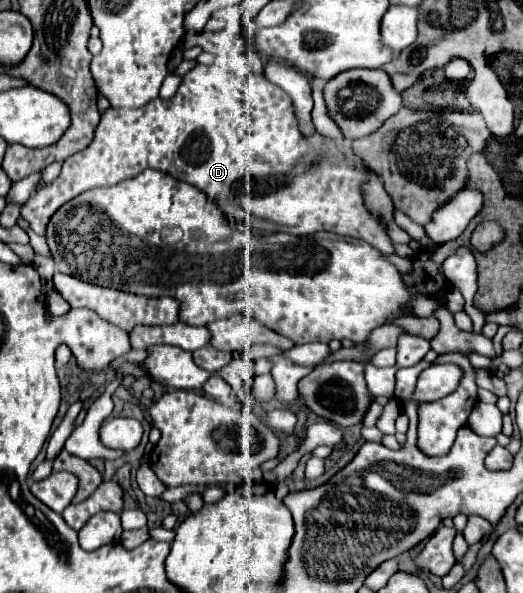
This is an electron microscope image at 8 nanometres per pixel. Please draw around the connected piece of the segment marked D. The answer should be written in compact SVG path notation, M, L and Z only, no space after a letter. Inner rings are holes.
M195 64L195 68L183 76L173 100L155 98L149 104L133 110L109 108L101 116L93 142L63 162L63 170L55 182L37 188L35 198L29 198L23 204L25 208L21 208L21 216L35 233L44 236L51 216L65 202L73 200L89 188L113 186L121 180L133 178L147 168L161 170L181 182L199 188L201 192L209 194L213 202L225 202L225 212L233 218L243 220L253 232L269 230L301 236L327 230L339 236L361 238L383 254L393 254L391 240L387 238L381 222L363 206L359 188L365 178L361 172L363 168L347 160L331 140L319 134L303 138L297 130L291 98L279 86L273 86L265 76L251 74L249 78L237 82L233 74L217 66L203 64ZM219 138L225 142L223 152L219 152Z

